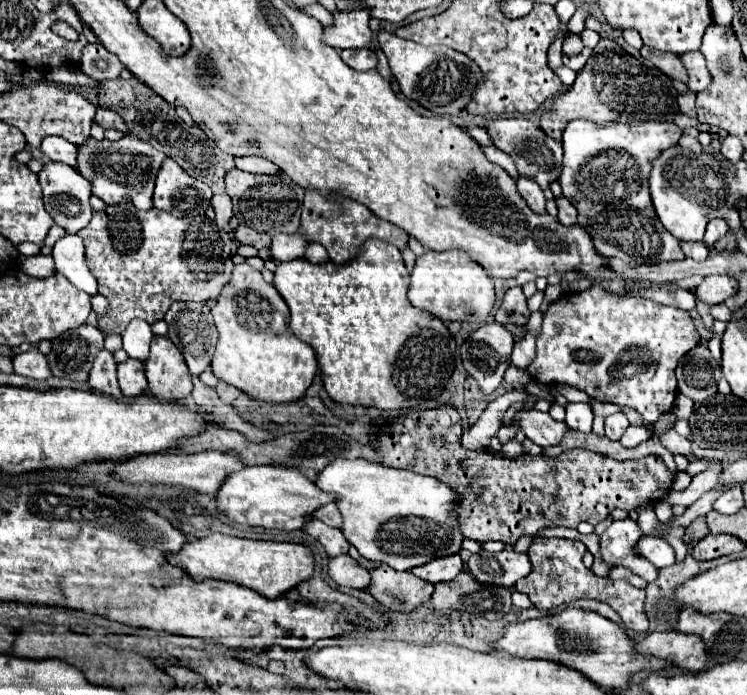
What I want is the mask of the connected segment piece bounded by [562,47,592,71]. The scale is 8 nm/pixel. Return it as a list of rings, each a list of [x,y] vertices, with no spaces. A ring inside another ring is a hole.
[[[584,47],[584,51],[582,51],[582,53],[578,53],[578,55],[562,55],[562,63],[564,63],[566,67],[574,69],[574,71],[580,71],[580,69],[582,69],[582,65],[588,61],[590,53],[592,53],[592,51],[590,51],[588,47]]]

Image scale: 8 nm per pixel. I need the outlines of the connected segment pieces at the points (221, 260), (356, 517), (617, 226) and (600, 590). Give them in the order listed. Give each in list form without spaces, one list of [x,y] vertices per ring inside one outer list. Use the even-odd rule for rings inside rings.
[[[132,203],[110,205],[106,211],[94,213],[88,227],[78,233],[86,245],[86,267],[98,281],[98,293],[106,297],[110,313],[98,317],[98,329],[104,335],[122,335],[132,319],[144,319],[146,323],[156,323],[164,319],[168,305],[174,301],[210,301],[216,299],[222,287],[232,275],[232,255],[236,253],[234,241],[226,231],[218,229],[208,217],[190,219],[174,217],[170,213],[150,209],[138,211]]]
[[[336,459],[332,465],[328,465],[316,479],[316,485],[328,493],[334,493],[338,497],[336,505],[340,507],[340,513],[344,517],[342,533],[348,539],[350,545],[354,545],[362,557],[386,563],[396,571],[410,571],[416,565],[424,565],[438,557],[454,555],[462,549],[464,535],[458,527],[456,517],[450,509],[456,509],[462,501],[462,495],[450,489],[448,485],[436,481],[434,477],[418,475],[406,469],[392,469],[384,467],[366,459]]]
[[[570,121],[564,129],[564,161],[560,173],[560,185],[564,197],[578,209],[578,217],[586,217],[592,221],[578,221],[588,233],[592,233],[594,245],[600,255],[620,257],[626,263],[636,261],[676,261],[682,259],[680,241],[664,229],[660,219],[654,213],[652,197],[650,197],[650,171],[652,161],[668,147],[674,147],[682,135],[682,129],[672,121],[646,121],[640,125],[610,125],[596,127],[588,121]]]
[[[534,537],[532,545],[528,549],[528,557],[532,563],[532,573],[520,581],[516,581],[516,591],[526,593],[530,597],[530,601],[534,603],[534,607],[548,611],[554,609],[558,605],[576,601],[576,599],[598,599],[608,603],[624,621],[624,625],[628,629],[634,629],[638,633],[646,633],[648,631],[648,619],[644,613],[644,589],[636,589],[634,585],[630,585],[628,581],[618,581],[618,579],[604,579],[594,575],[588,567],[584,567],[582,563],[582,555],[584,555],[586,547],[580,541],[570,541],[570,539],[544,539],[544,537]],[[546,561],[562,561],[562,573],[554,579],[548,573],[544,573],[542,563]]]

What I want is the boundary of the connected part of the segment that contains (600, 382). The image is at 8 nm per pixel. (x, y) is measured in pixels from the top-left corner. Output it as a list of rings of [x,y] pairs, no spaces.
[[[598,287],[584,293],[566,293],[550,305],[544,315],[542,333],[536,339],[538,355],[528,367],[534,381],[544,385],[570,385],[604,403],[636,409],[644,423],[654,425],[662,413],[668,413],[676,399],[674,369],[682,355],[700,343],[700,335],[688,311],[666,307],[642,297],[616,297]]]

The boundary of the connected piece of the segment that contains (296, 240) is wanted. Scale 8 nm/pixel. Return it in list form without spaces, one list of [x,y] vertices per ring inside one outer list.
[[[296,231],[296,233],[292,233],[292,235],[278,233],[278,235],[274,235],[274,239],[272,239],[270,251],[272,251],[272,257],[274,257],[276,261],[292,261],[292,259],[304,257],[308,245],[310,245],[310,243],[306,241],[306,237],[304,237],[300,231]]]

